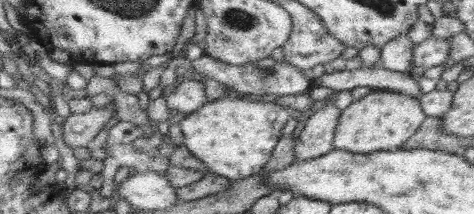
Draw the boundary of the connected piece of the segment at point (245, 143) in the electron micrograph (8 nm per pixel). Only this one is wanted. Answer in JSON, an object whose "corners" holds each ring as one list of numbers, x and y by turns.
{"corners":[[220,97,208,102,203,108,195,111,181,120,180,126,184,135,184,145,204,164,208,165,211,174,221,175,225,178,238,182,253,175,260,175,270,163,274,150,277,148,282,137,282,130,286,122,294,117,295,111,283,108,277,103,248,101,246,98]]}

